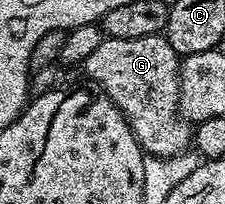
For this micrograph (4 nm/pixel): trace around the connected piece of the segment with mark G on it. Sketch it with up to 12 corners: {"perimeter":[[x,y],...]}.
{"perimeter":[[166,36],[108,37],[81,66],[144,154],[186,153]]}

